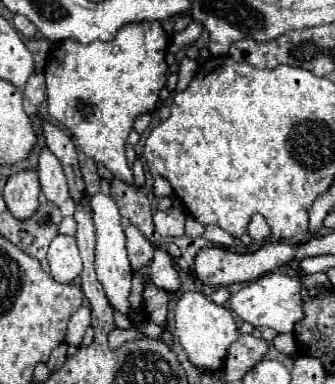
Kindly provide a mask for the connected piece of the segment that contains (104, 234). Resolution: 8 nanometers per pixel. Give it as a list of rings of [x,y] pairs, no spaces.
[[[97,192],[91,196],[91,208],[93,208],[93,222],[95,222],[95,272],[97,280],[101,282],[111,306],[115,306],[119,312],[129,314],[129,290],[131,290],[131,264],[127,260],[127,250],[125,250],[125,232],[119,222],[119,208],[115,200],[109,194]]]

